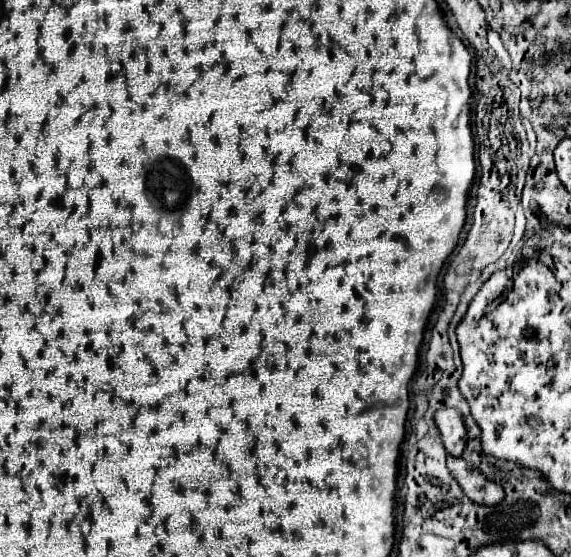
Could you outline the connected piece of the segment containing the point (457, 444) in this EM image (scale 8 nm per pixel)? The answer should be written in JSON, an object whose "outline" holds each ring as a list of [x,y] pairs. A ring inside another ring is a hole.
{"outline":[[[443,408],[435,412],[437,428],[441,430],[443,444],[451,456],[461,456],[467,444],[467,428],[457,408]]]}

